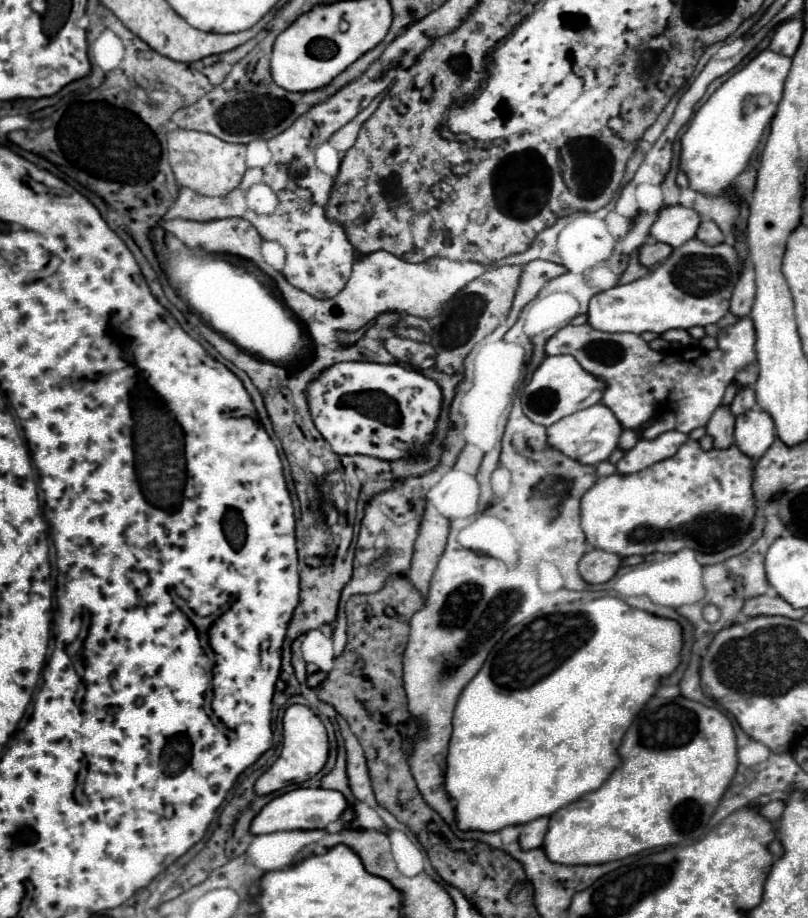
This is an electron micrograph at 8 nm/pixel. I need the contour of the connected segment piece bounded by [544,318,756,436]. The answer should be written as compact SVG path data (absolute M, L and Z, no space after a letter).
M742 318L732 326L726 326L716 336L718 346L714 350L704 348L676 348L672 356L668 352L656 352L638 334L608 334L582 326L564 326L552 338L548 338L544 350L548 356L570 354L578 364L598 380L606 384L600 404L608 406L622 428L634 430L642 436L642 424L654 418L660 404L672 402L672 410L678 416L678 430L690 434L694 428L708 424L714 410L722 404L726 386L734 380L734 374L756 360L754 356L754 324L750 318Z

